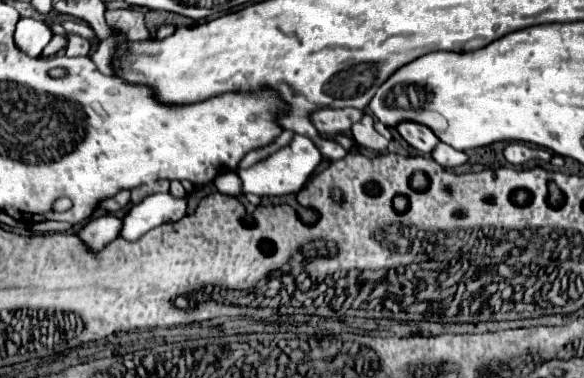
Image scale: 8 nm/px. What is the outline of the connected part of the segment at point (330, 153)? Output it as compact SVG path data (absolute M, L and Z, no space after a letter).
M318 143L318 149L320 149L320 153L322 153L322 159L326 159L326 161L330 161L330 163L346 157L346 149L340 147L338 143Z

